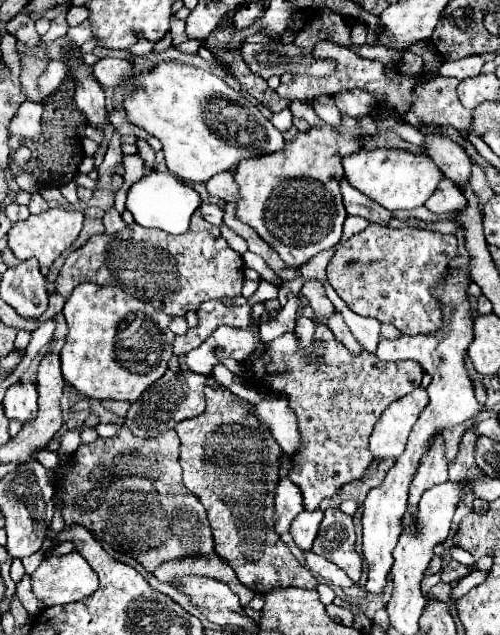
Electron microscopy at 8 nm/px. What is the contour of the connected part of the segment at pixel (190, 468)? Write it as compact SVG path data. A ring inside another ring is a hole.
M205 388L207 410L197 418L183 420L175 424L175 432L181 440L181 468L183 482L189 492L193 492L205 506L207 518L211 522L211 532L215 540L215 552L231 564L239 582L253 590L255 594L267 594L279 588L317 588L317 578L313 572L303 568L297 558L283 544L275 532L275 488L279 482L279 458L283 456L281 446L273 438L271 430L249 410L251 402L235 396L227 388Z

